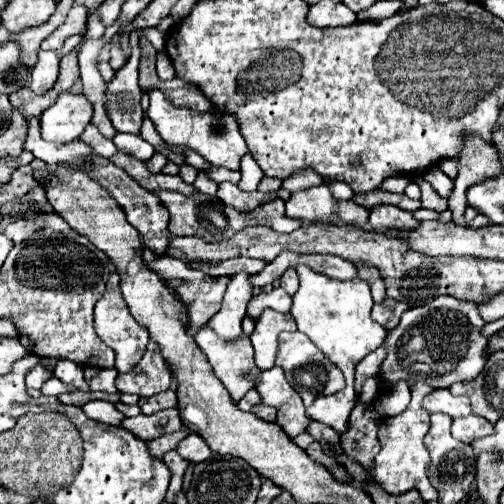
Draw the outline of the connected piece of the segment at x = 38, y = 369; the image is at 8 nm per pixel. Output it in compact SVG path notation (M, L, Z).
M40 362L26 374L26 386L28 388L40 388L46 380L50 380L54 374L50 370L46 370Z

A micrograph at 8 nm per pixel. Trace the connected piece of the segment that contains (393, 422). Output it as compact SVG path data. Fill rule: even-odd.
M416 384L416 388L412 388L412 400L410 400L408 408L398 416L380 421L378 440L382 444L382 450L376 456L376 468L372 470L374 480L378 480L378 484L386 492L404 494L406 490L416 488L424 502L438 498L438 492L432 488L432 484L426 476L428 450L424 448L424 436L430 428L430 418L428 418L428 412L422 408L422 398L430 392L432 392L432 388L428 388L428 384Z

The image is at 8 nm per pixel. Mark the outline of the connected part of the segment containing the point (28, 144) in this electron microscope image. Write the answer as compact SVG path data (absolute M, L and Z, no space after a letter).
M38 118L28 120L28 134L26 134L26 140L24 140L24 150L32 152L34 158L46 162L48 166L56 166L56 164L82 166L84 164L82 158L92 152L90 146L84 144L82 140L76 140L76 142L70 142L70 144L52 144L52 142L42 140Z

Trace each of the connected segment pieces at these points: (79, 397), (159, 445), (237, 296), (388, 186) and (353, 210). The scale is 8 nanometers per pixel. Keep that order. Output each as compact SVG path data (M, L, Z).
M70 392L70 394L62 394L62 404L76 404L76 406L84 406L90 400L104 400L104 392Z
M182 428L182 430L178 430L178 432L172 432L172 434L160 436L160 438L156 438L156 440L150 440L146 446L148 446L148 450L150 450L152 456L156 456L156 458L162 460L162 456L164 456L166 452L174 450L176 444L178 444L182 438L186 438L186 436L188 436L188 430Z
M240 272L228 284L222 310L208 320L208 326L224 342L232 342L242 336L242 318L246 316L246 304L250 298L252 298L252 286L248 282L248 274Z
M392 176L382 184L382 188L388 190L388 192L404 192L406 186L408 186L408 178L406 176Z
M326 184L294 192L286 200L286 216L302 222L326 222L326 224L354 224L364 226L368 222L368 210L352 200L338 200L332 196Z

